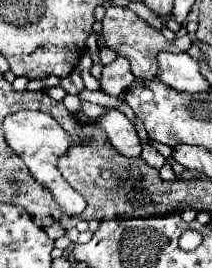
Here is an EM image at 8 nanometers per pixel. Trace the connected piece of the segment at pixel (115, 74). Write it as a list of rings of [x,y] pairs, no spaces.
[[[118,57],[114,63],[104,65],[102,67],[102,91],[108,95],[122,95],[132,83],[136,81],[136,77],[130,71],[130,61],[126,57]]]

